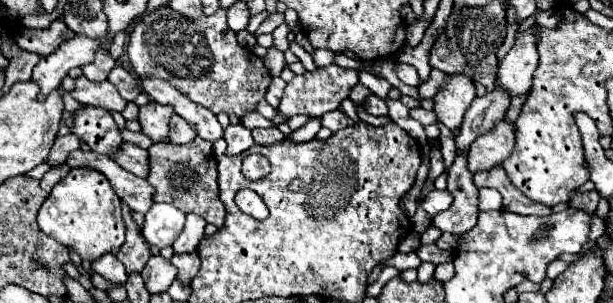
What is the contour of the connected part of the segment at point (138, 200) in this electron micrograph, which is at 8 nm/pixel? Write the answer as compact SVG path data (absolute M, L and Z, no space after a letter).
M76 150L74 154L70 154L70 160L66 160L66 164L70 168L92 168L102 172L114 186L118 198L122 198L122 202L126 202L136 212L144 214L152 206L154 188L150 188L150 184L144 178L126 172L110 156Z

